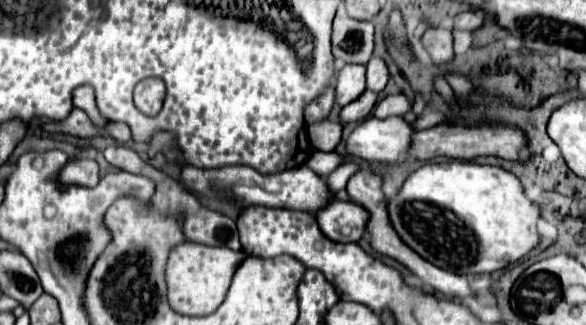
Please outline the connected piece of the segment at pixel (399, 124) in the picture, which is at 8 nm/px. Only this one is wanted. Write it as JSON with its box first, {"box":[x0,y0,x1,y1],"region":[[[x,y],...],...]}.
{"box":[346,116,412,162],"region":[[[400,116],[390,118],[366,118],[362,124],[358,124],[352,134],[346,140],[346,152],[350,156],[368,160],[368,162],[400,162],[408,150],[412,128],[408,122],[404,122]]]}

